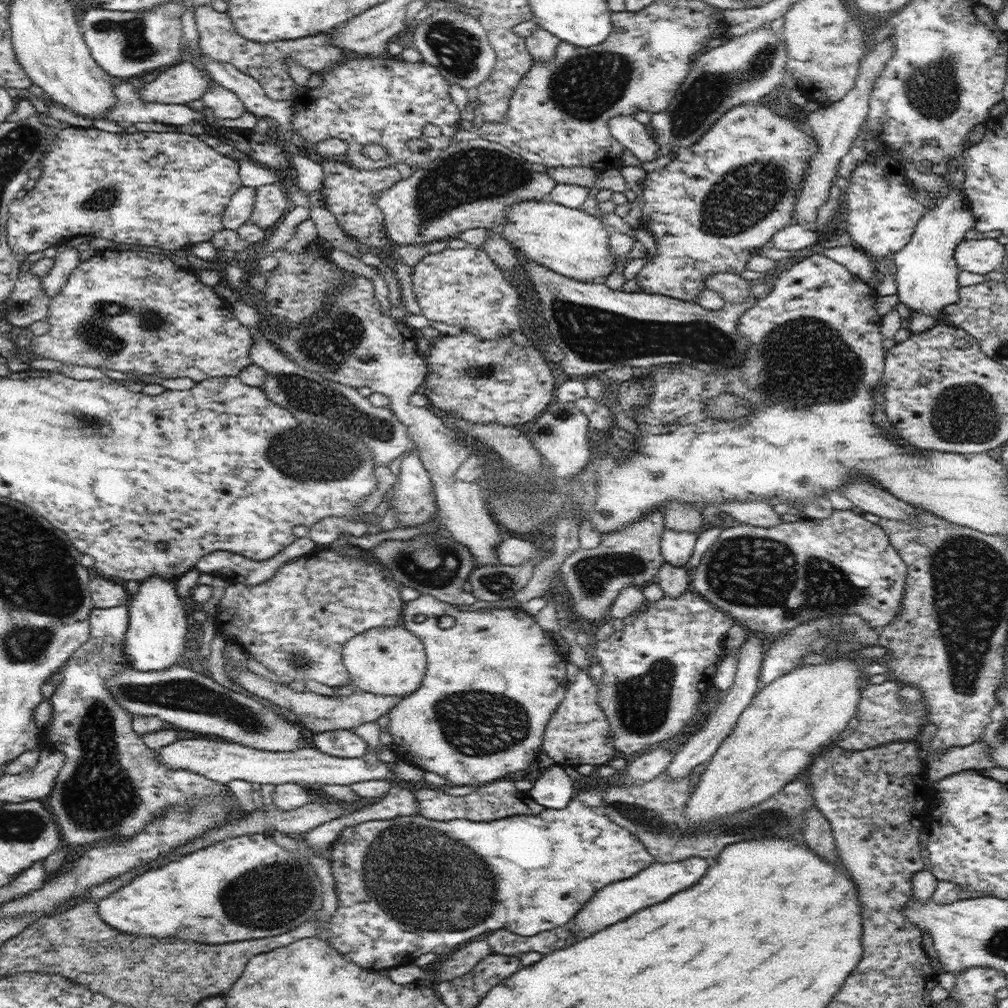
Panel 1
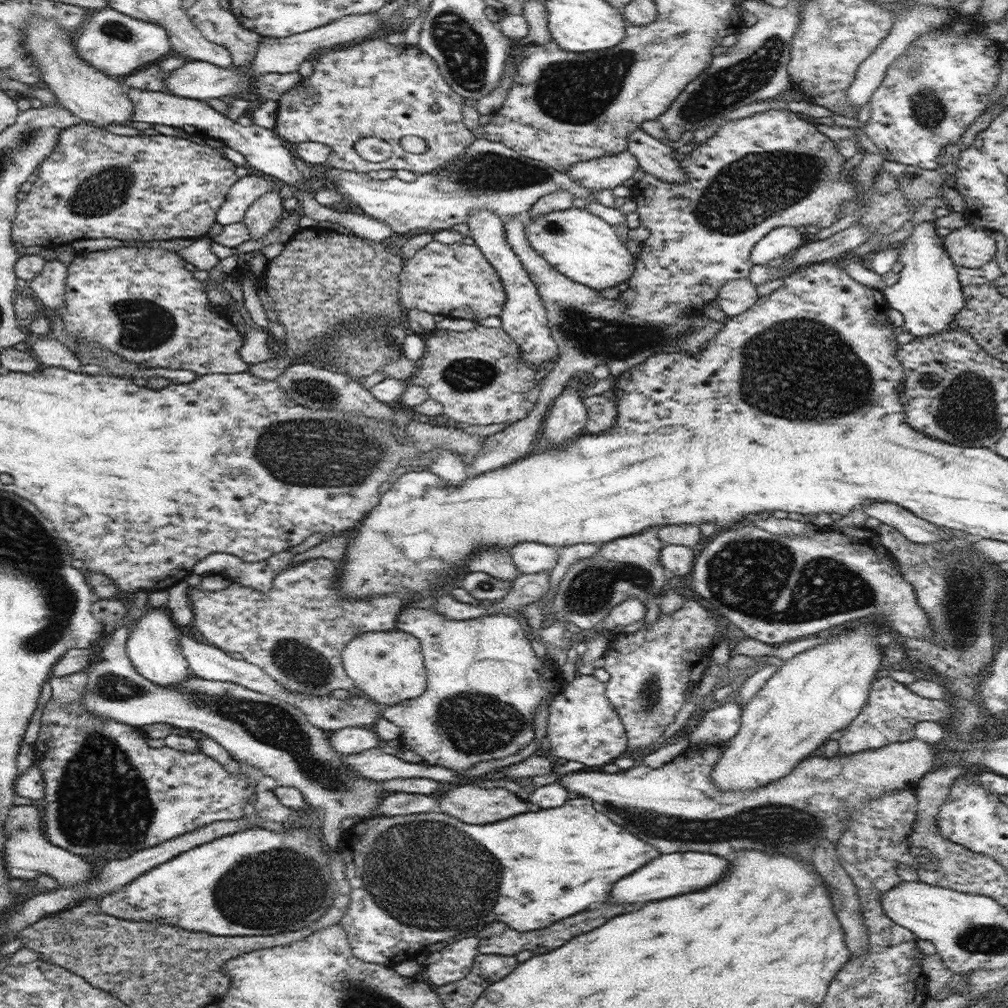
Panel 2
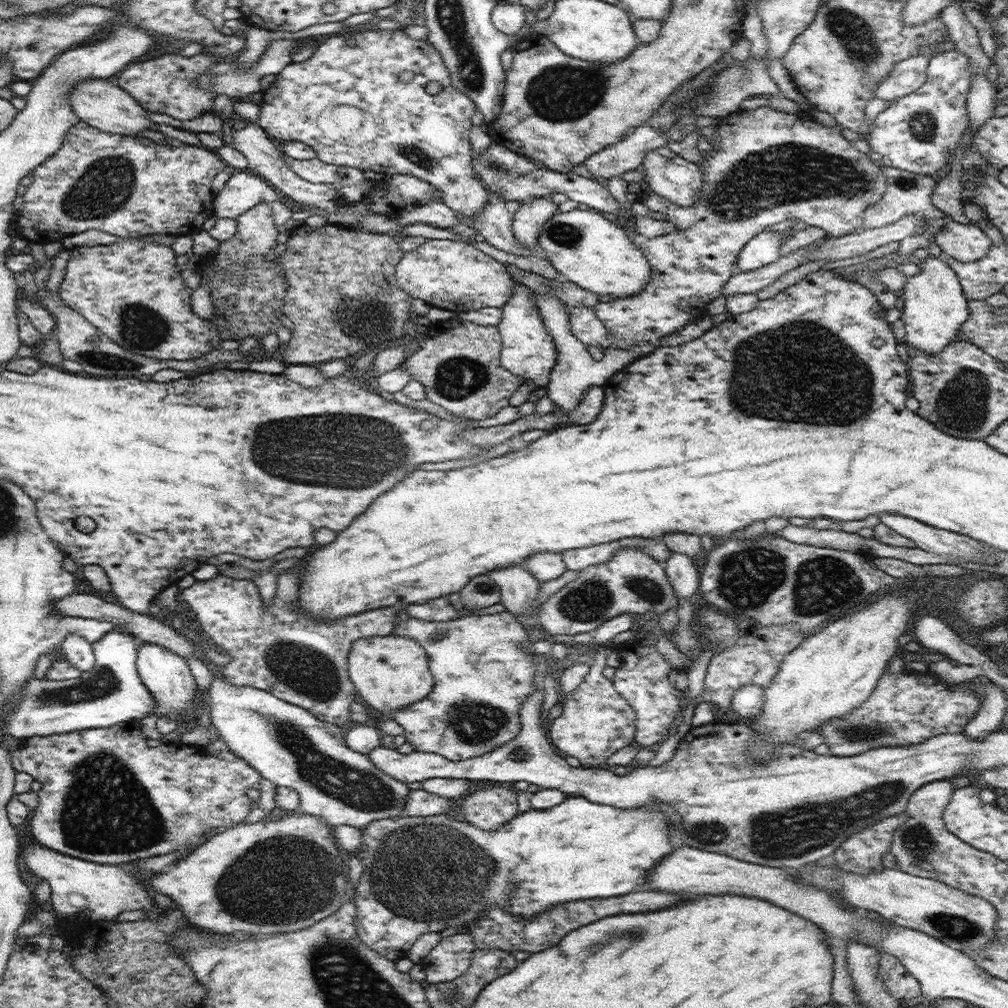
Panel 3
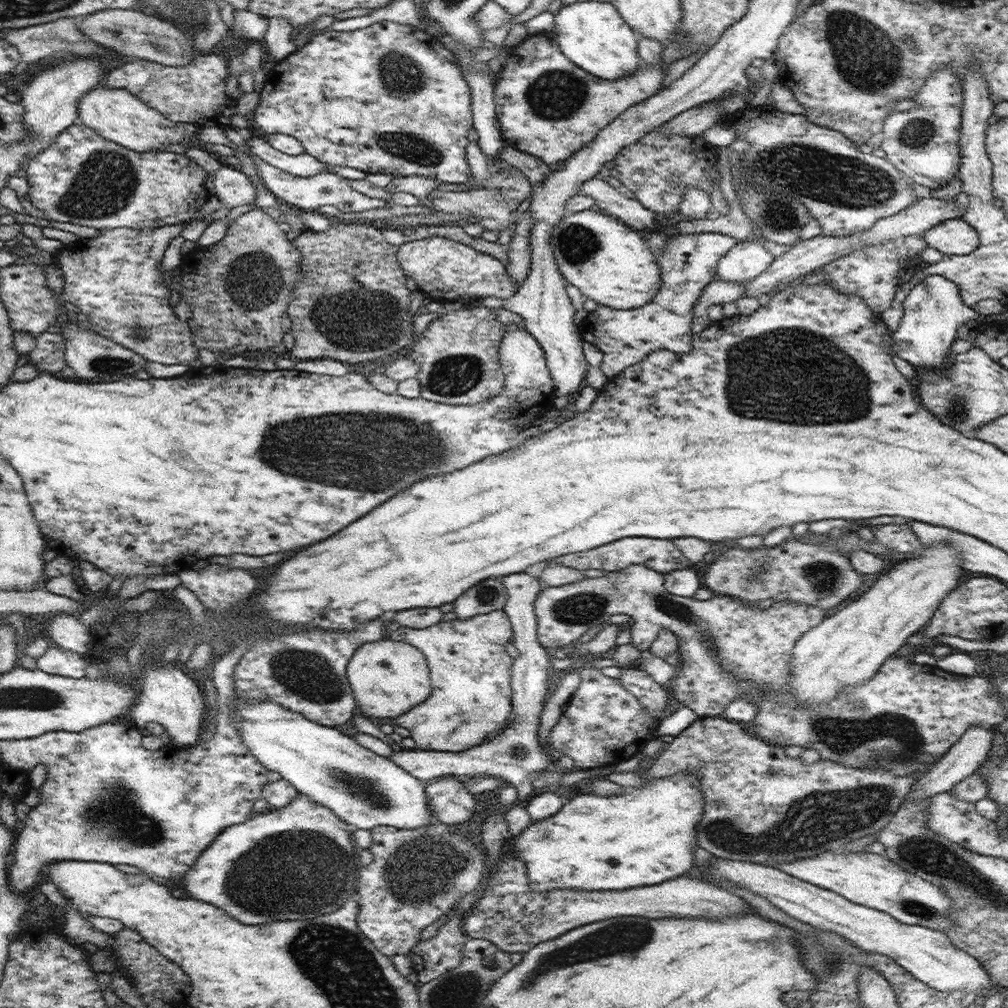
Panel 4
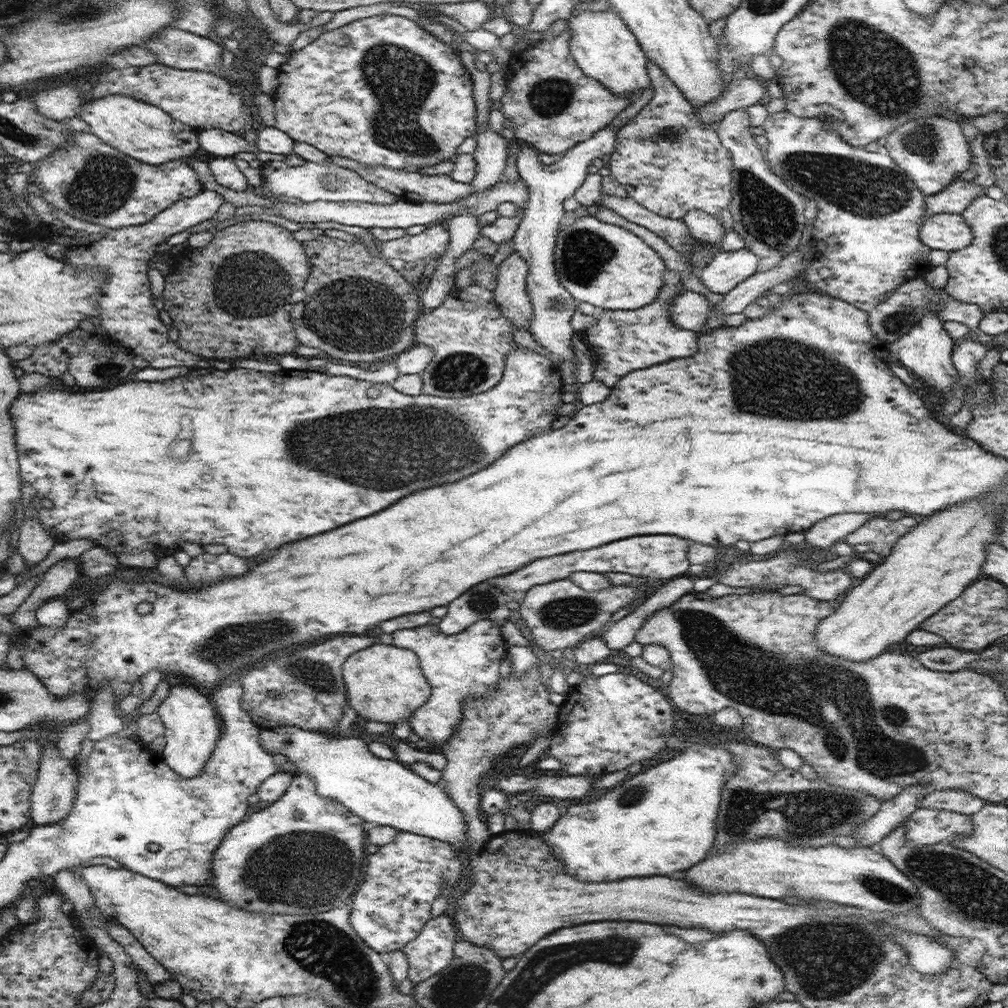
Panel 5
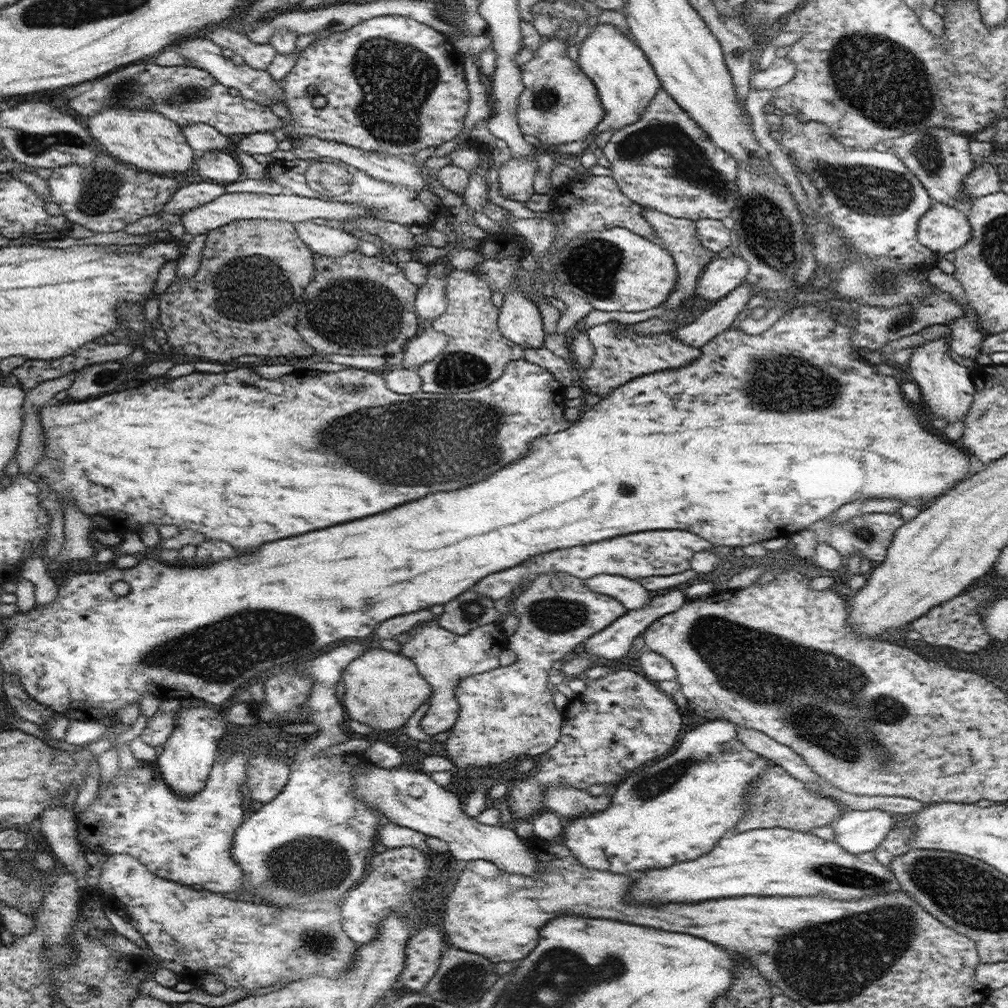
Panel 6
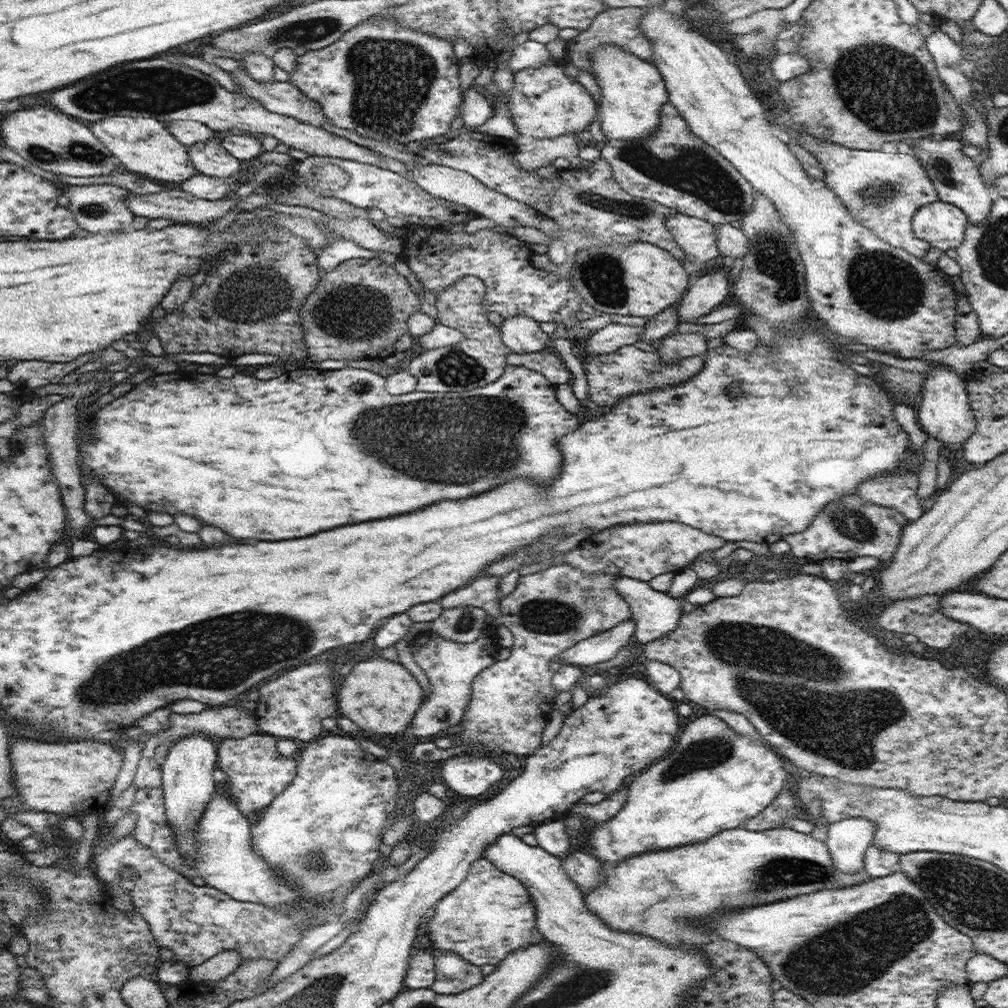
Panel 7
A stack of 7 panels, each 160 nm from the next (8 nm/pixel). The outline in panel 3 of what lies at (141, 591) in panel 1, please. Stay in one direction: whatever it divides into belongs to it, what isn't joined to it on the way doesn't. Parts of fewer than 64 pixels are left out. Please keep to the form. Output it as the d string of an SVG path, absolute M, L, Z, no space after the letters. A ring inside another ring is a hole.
M139 643L137 650L137 661L135 663L138 675L146 685L146 688L155 696L155 703L157 704L153 714L150 714L150 716L169 717L170 714L185 714L188 709L194 706L194 700L196 700L197 696L197 684L190 668L188 668L188 661L183 656L169 651L159 644Z

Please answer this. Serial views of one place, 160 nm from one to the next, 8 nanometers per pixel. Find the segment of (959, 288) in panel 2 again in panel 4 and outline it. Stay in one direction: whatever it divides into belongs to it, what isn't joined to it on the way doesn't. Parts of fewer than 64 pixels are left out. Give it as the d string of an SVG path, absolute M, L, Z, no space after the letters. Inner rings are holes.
M938 273L929 274L916 283L903 302L903 308L899 327L891 333L894 354L914 367L923 366L936 372L946 371L945 358L951 352L952 342L957 340L958 328L970 320L983 318L973 307L966 306L954 282Z

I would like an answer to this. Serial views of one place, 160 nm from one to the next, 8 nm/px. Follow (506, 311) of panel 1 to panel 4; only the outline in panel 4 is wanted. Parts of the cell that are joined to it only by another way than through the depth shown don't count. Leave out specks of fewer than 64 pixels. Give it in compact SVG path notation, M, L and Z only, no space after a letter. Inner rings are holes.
M433 236L424 240L412 240L402 246L398 246L397 259L404 269L405 275L410 276L417 284L417 288L425 294L427 300L439 302L454 301L463 296L468 296L473 303L480 297L497 296L501 299L510 299L517 293L519 286L509 275L507 268L501 260L493 256L477 251L475 248L446 238L445 236Z

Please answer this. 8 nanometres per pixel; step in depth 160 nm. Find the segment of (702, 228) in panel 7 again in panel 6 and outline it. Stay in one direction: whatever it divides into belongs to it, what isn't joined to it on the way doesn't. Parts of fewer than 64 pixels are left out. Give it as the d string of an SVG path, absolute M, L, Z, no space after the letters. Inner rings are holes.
M646 207L643 210L643 216L645 216L645 219L652 225L652 228L660 238L660 245L670 251L676 265L676 284L670 296L667 296L667 300L664 304L666 308L670 310L684 306L684 304L690 300L690 297L693 297L696 293L697 280L701 271L704 270L705 265L716 257L716 254L708 250L700 242L695 221L688 218L670 216L665 212L660 212L650 207Z

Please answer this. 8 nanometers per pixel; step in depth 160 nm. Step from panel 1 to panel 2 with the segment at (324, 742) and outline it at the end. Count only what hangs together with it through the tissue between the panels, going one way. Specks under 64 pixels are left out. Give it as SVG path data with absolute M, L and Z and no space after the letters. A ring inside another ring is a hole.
M350 726L329 734L332 748L342 755L358 754L363 750L381 745L379 736L374 728Z

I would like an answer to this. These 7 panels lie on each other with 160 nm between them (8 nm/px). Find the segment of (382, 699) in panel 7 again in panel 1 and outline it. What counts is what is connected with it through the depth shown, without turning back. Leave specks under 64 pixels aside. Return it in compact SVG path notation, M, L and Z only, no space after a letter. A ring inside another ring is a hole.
M402 623L393 627L370 628L353 636L343 648L343 663L350 674L351 681L362 691L371 692L375 695L394 695L404 697L418 690L424 680L427 668L427 656L422 641L410 632Z

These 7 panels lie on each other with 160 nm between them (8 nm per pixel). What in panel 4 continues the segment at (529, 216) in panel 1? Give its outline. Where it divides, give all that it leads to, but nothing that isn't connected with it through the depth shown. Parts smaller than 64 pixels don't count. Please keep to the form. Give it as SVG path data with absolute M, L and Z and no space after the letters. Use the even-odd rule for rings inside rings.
M599 209L567 213L550 233L549 243L560 274L587 299L618 310L649 303L662 284L654 253L632 227Z

